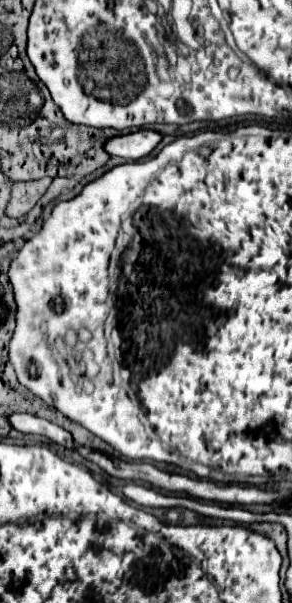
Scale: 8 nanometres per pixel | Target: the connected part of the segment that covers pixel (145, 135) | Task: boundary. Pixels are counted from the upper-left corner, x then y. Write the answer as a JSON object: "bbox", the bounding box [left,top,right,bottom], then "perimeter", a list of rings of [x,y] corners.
{"bbox":[107,129,163,159],"perimeter":[[[141,129],[141,131],[113,137],[111,141],[107,141],[107,153],[119,155],[125,159],[141,159],[141,157],[147,157],[159,145],[161,139],[163,135],[159,131]]]}

